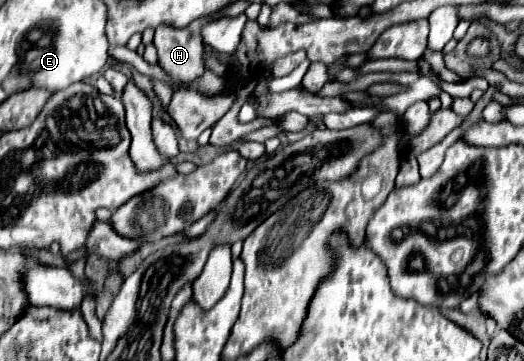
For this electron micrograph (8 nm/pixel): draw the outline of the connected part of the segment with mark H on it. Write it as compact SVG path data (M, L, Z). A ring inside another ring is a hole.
M207 17L193 21L183 31L173 31L173 27L155 29L153 45L157 47L159 67L171 77L173 89L187 87L205 73L199 29L207 21Z

